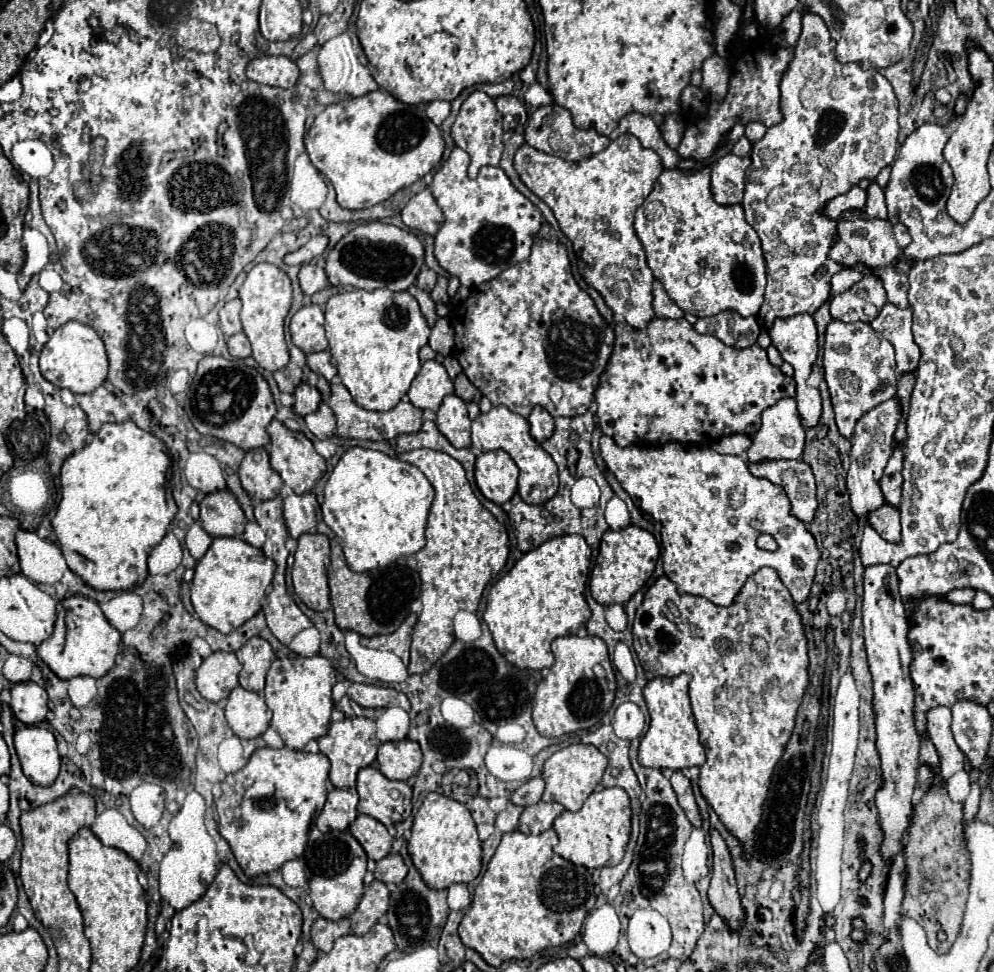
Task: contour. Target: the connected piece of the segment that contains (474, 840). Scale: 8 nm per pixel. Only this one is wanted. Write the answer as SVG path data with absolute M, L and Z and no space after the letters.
M437 792L429 794L415 814L407 850L421 878L433 890L445 890L457 882L467 884L481 872L481 840L477 838L471 812L461 802Z

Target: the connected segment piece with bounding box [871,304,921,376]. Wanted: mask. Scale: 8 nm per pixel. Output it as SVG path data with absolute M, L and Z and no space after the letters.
M885 304L879 316L871 324L873 330L881 332L893 344L899 376L915 372L917 362L921 360L921 350L913 340L911 322L913 322L913 312L909 308L901 310L893 304Z

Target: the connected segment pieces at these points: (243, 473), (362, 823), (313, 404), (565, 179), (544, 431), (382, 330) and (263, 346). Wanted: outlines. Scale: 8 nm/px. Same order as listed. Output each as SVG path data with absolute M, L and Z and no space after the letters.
M265 450L261 452L261 460L255 462L255 452L247 452L241 466L239 466L239 478L245 488L245 492L253 500L269 500L279 494L279 488L283 486L281 476L269 466L269 456Z
M359 814L357 820L349 826L349 832L359 840L359 844L365 848L367 856L375 862L385 858L391 852L393 838L389 836L387 828L371 816Z
M301 382L297 386L297 390L295 390L295 406L293 406L295 412L299 416L307 416L307 414L315 412L319 408L319 404L321 404L319 390L313 388L313 386L309 386L307 382Z
M623 134L617 140L613 140L603 152L581 162L567 162L563 158L549 156L523 144L515 152L513 164L523 184L553 210L561 232L573 242L574 251L581 261L585 262L585 270L580 271L581 275L591 288L595 288L603 296L607 306L613 310L613 321L627 322L633 328L645 328L647 322L655 318L651 308L653 274L647 268L645 250L633 230L633 216L651 192L657 176L663 172L659 156L653 150L643 148L635 136Z
M535 406L527 420L531 424L531 436L537 442L543 442L543 440L547 440L553 434L553 416L545 408Z
M379 288L373 292L351 290L331 296L325 304L325 332L329 350L337 360L341 382L351 392L353 400L365 410L387 412L407 394L413 378L417 376L421 368L417 354L427 344L431 328L427 326L417 300L409 292L391 292L389 288Z
M257 264L245 278L243 286L239 288L239 298L243 302L241 308L241 322L243 322L243 332L247 334L251 348L253 348L253 358L257 364L265 370L283 370L289 362L289 352L285 344L285 316L291 306L291 280L283 270L279 270L273 264Z

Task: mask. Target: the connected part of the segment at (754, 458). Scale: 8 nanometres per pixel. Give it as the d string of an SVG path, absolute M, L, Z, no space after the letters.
M783 398L763 412L763 424L747 450L751 464L765 460L799 460L805 448L805 430L801 426L795 398Z

